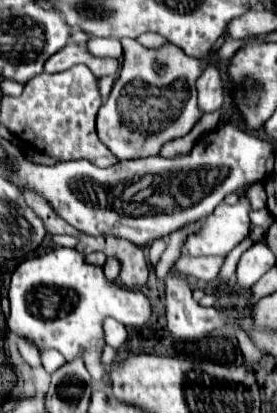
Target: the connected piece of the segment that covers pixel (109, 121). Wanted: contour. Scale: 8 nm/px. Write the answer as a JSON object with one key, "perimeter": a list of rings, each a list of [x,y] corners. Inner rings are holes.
{"perimeter":[[[119,39],[123,45],[123,65],[119,77],[113,83],[109,99],[99,107],[97,113],[97,133],[99,139],[117,155],[119,159],[137,159],[157,155],[159,149],[177,137],[187,135],[195,123],[201,119],[203,111],[197,107],[197,87],[195,81],[203,73],[205,61],[183,53],[183,49],[165,43],[157,49],[143,47],[135,39]],[[127,113],[141,115],[149,119],[147,131],[133,131],[127,125]],[[163,113],[175,115],[167,121]]]}

